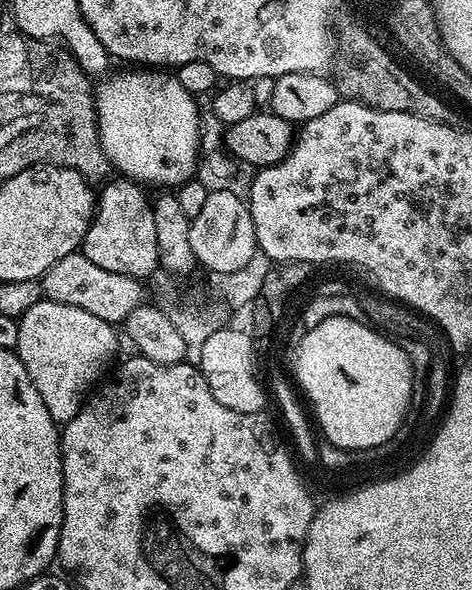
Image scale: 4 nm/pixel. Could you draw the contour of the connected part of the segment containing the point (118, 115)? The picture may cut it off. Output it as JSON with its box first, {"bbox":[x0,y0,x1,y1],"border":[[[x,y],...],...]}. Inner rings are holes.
{"bbox":[95,68,201,188],"border":[[[125,68],[122,74],[112,74],[95,86],[97,131],[110,167],[145,188],[176,188],[190,181],[201,152],[198,99],[161,68]]]}

